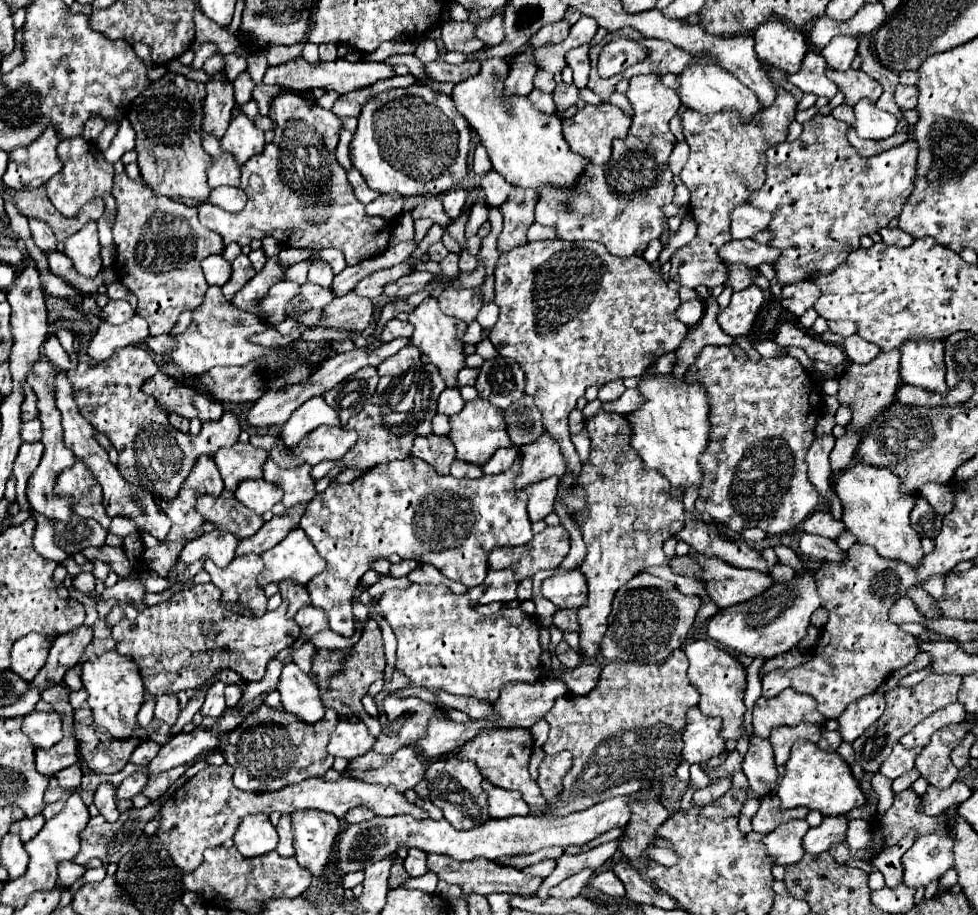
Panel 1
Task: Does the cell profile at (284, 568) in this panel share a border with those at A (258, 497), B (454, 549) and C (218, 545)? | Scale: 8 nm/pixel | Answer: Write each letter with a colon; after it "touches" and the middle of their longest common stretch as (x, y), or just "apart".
A: apart
B: touches (315, 550)
C: apart

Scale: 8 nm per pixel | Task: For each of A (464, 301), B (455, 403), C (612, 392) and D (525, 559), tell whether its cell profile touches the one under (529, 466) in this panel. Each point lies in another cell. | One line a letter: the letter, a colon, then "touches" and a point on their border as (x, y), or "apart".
A: apart
B: apart
C: apart
D: apart

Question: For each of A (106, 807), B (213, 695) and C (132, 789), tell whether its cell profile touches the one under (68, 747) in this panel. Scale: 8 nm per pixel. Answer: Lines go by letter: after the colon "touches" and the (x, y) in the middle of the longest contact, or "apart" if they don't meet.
A: apart
B: apart
C: apart

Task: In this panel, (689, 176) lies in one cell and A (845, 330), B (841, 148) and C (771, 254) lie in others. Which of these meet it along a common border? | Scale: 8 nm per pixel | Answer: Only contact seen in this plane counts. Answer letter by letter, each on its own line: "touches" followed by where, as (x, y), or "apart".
A: apart
B: touches (765, 168)
C: touches (721, 255)

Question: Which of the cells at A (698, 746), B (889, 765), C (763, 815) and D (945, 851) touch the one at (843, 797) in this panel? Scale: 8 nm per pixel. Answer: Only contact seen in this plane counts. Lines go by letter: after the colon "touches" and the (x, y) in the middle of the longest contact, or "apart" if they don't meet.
A: apart
B: apart
C: touches (788, 808)
D: apart

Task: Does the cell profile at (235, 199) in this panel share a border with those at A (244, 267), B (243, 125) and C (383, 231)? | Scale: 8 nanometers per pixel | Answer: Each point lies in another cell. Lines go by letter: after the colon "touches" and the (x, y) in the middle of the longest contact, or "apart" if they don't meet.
A: apart
B: apart
C: touches (230, 210)

